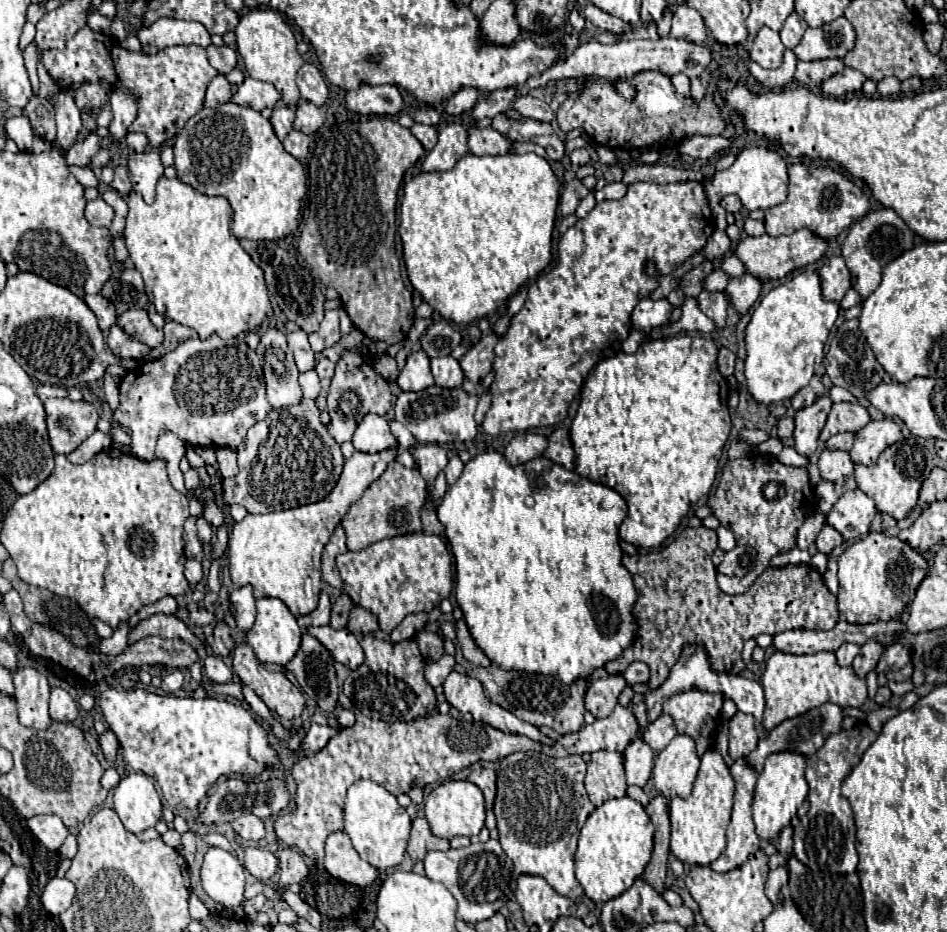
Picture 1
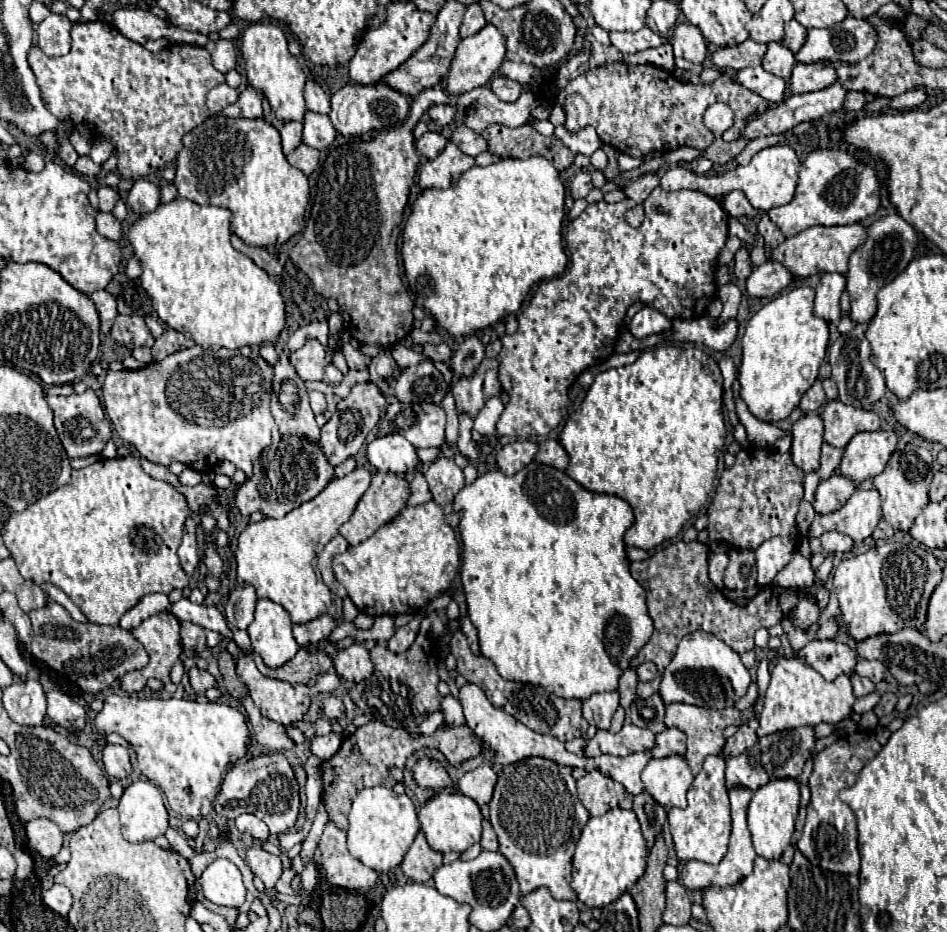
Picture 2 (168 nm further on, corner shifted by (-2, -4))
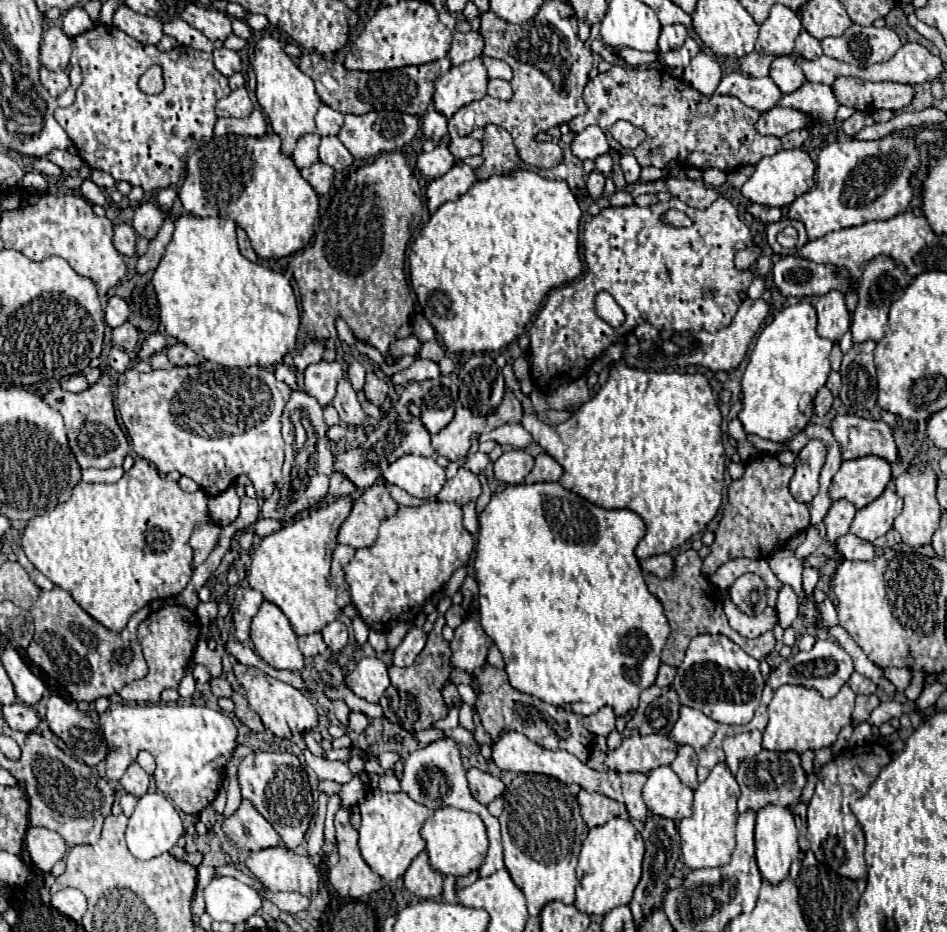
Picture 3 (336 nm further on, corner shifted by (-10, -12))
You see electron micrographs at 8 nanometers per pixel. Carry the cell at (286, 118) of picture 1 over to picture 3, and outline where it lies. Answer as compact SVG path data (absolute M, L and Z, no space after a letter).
M303 135L297 141L297 147L291 157L299 169L311 167L313 163L319 161L319 139L321 137L317 137L317 135Z

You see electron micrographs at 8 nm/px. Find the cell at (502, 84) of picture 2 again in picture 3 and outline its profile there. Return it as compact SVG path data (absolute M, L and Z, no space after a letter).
M489 79L487 91L489 91L491 97L495 97L495 99L503 99L503 101L509 101L509 97L513 95L509 81L503 81L503 79Z

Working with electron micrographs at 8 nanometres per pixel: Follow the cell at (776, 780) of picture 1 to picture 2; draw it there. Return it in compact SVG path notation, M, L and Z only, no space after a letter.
M771 779L767 785L759 787L749 803L747 811L747 823L753 837L753 847L757 855L765 859L779 859L783 849L789 845L789 839L793 835L795 817L799 813L799 781L797 779Z

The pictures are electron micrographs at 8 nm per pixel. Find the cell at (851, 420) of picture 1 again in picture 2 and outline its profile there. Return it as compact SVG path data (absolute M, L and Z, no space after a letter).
M829 401L823 409L825 435L823 439L833 447L845 447L859 431L877 431L879 417L873 411L855 409L841 401Z

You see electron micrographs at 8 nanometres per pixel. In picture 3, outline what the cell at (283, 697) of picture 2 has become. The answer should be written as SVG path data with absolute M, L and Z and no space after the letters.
M237 663L237 665L233 667L233 671L235 671L237 681L239 681L239 683L243 685L243 689L247 691L249 707L261 717L263 725L265 725L275 737L291 739L293 735L311 731L311 729L317 725L317 711L315 711L311 699L309 699L307 695L303 695L299 689L295 689L295 687L283 683L283 681L277 681L277 679L269 677L265 671L257 669L257 667L247 667L247 665Z

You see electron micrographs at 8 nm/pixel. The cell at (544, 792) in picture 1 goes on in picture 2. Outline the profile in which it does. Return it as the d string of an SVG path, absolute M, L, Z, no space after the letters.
M527 757L505 765L499 773L489 803L489 821L499 835L499 851L515 869L521 895L543 885L555 899L577 901L577 895L571 889L571 861L589 813L579 801L577 781L571 771L571 767L545 757Z

